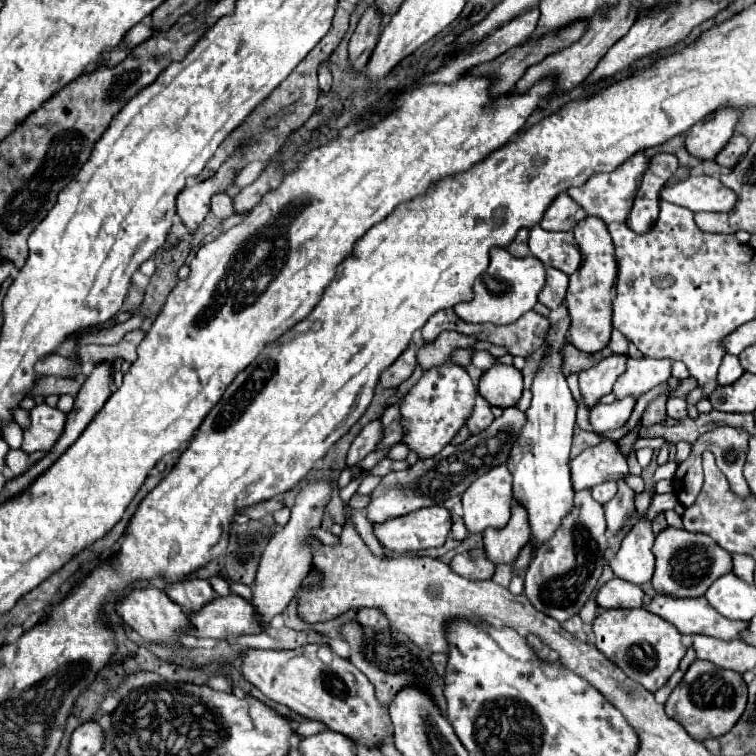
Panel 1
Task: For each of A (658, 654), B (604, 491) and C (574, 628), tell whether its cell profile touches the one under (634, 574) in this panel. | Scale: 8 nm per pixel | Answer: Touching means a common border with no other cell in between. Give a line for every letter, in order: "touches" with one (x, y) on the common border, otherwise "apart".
A: apart
B: apart
C: apart

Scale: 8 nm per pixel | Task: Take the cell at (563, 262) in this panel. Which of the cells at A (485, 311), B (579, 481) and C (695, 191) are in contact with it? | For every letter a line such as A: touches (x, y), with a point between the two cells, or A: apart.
A: touches (538, 259)
B: apart
C: apart

